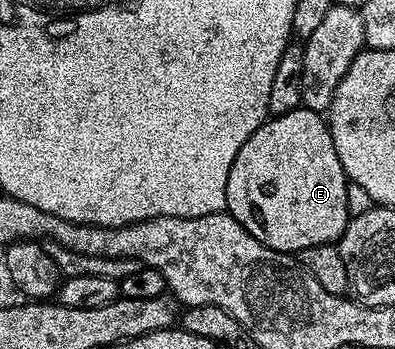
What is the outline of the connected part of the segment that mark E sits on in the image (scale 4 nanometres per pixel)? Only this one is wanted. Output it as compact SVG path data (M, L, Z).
M300 108L293 112L268 117L237 152L233 168L229 168L226 213L232 214L261 244L294 255L310 246L326 242L338 243L349 221L347 187L349 179L341 168L337 148L333 144L330 125L318 110Z

